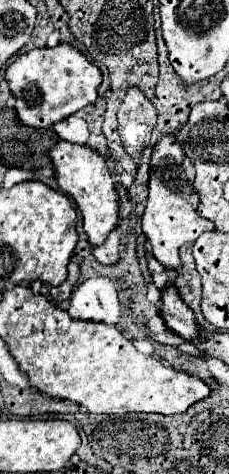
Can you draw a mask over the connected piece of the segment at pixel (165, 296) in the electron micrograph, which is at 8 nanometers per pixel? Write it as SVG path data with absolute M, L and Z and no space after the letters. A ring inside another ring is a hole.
M168 286L166 290L162 290L162 296L160 296L160 312L162 312L162 318L166 322L166 326L170 330L174 330L176 334L192 340L192 338L198 338L198 324L194 320L194 312L182 302L182 298L178 296L178 290Z

